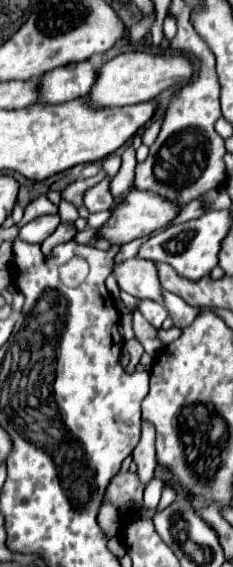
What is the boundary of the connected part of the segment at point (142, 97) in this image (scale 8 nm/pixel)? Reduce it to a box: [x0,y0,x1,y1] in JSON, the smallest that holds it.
[88,53,194,107]

